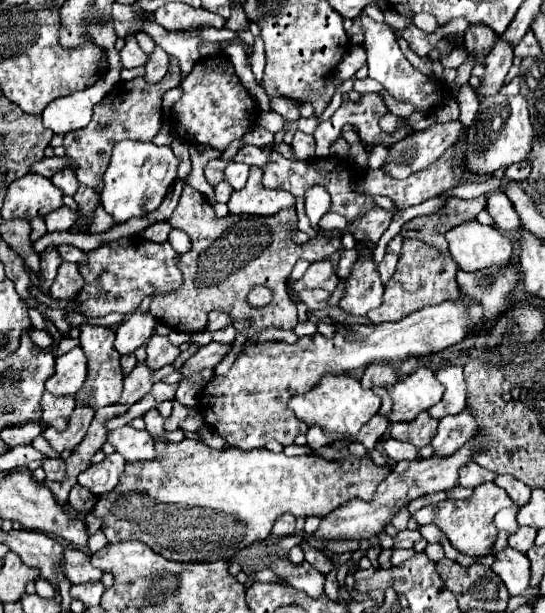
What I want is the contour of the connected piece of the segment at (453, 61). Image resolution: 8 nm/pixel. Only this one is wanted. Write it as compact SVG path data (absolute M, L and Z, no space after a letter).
M455 48L446 58L439 58L444 68L457 69L471 55L466 49Z

